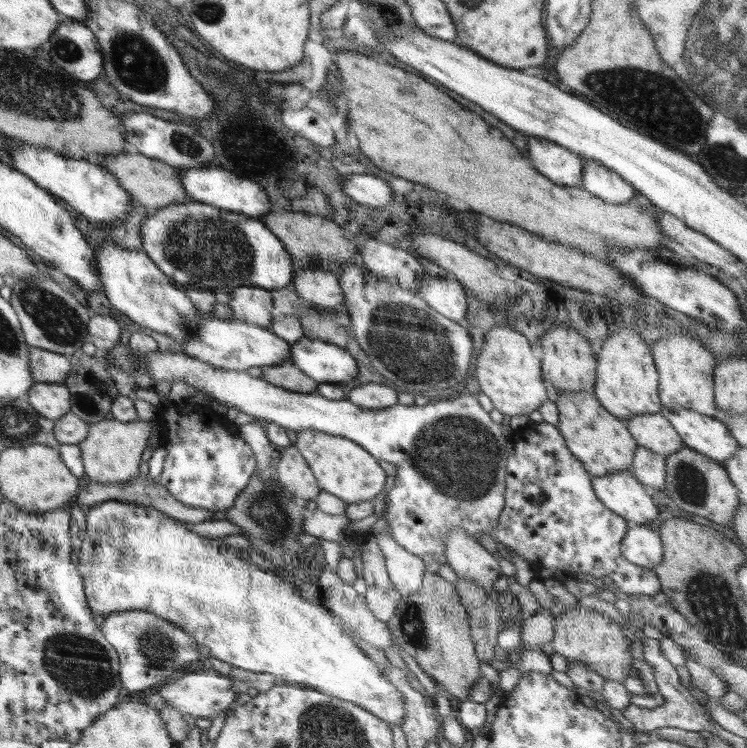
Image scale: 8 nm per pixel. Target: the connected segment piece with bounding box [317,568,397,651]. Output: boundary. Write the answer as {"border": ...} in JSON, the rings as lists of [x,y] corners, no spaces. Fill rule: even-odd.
{"border":[[[326,568],[318,577],[318,590],[320,594],[320,604],[332,612],[344,625],[344,629],[352,632],[352,635],[362,638],[368,644],[380,650],[387,648],[394,649],[392,644],[393,634],[389,629],[387,621],[378,620],[366,607],[365,596],[358,594],[352,585],[344,584],[344,581],[335,573],[334,570]]]}

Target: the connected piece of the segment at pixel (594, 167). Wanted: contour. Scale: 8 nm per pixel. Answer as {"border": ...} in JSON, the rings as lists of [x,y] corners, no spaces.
{"border":[[[581,158],[581,161],[584,190],[614,204],[628,204],[635,197],[635,188],[619,174],[591,158]]]}

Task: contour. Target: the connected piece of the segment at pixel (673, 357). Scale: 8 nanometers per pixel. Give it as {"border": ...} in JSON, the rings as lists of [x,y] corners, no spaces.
{"border":[[[687,329],[680,332],[668,332],[667,339],[654,343],[651,353],[659,374],[659,399],[661,406],[667,410],[683,407],[700,414],[715,417],[714,369],[717,362],[710,349],[704,347],[694,336],[686,334]]]}

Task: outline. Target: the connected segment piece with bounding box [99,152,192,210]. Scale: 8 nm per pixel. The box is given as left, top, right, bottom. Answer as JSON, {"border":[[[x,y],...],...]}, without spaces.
{"border":[[[123,152],[116,156],[107,156],[99,164],[116,177],[116,180],[122,185],[122,188],[126,189],[134,202],[138,202],[150,210],[192,200],[191,196],[184,190],[179,170],[162,161],[148,158],[142,154]]]}

